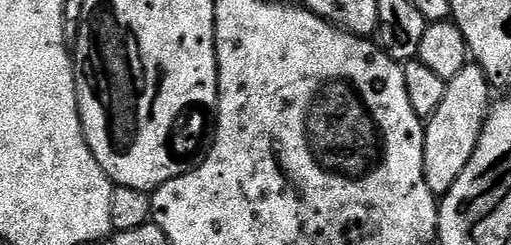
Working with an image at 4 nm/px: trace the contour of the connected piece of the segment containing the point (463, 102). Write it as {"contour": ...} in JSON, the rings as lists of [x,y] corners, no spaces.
{"contour":[[[466,65],[453,79],[445,84],[443,101],[439,101],[439,109],[425,123],[425,144],[423,145],[423,177],[427,189],[438,197],[443,197],[455,185],[459,173],[467,169],[467,161],[471,161],[471,153],[475,153],[475,145],[479,141],[479,133],[489,116],[491,106],[491,88],[489,78],[483,69],[476,65]]]}

